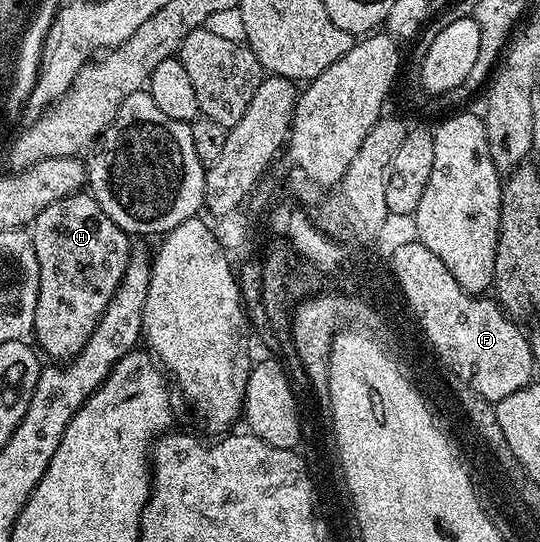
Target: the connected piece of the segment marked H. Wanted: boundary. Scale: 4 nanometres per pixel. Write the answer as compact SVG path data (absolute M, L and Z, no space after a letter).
M90 194L66 196L53 202L53 206L45 206L45 210L41 210L41 214L37 214L37 218L29 225L29 231L33 250L37 250L37 266L39 267L37 314L33 340L44 357L52 356L55 359L52 361L63 362L83 347L87 337L99 324L101 314L109 306L125 274L125 266L133 251L132 241L127 233L122 232L117 226L117 222L113 222L113 218L109 218L109 214L101 210L95 197Z

